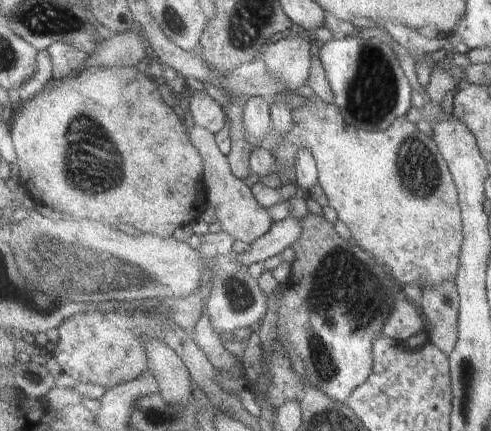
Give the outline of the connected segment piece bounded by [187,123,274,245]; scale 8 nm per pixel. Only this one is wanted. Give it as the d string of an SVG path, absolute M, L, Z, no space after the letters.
M195 123L188 124L187 132L191 144L195 145L204 157L204 181L207 187L208 207L215 211L217 221L223 226L223 231L249 245L263 238L272 230L274 222L271 220L269 212L255 200L251 188L245 186L243 180L233 175L227 155L225 156L219 150L219 146L215 142L215 134Z

